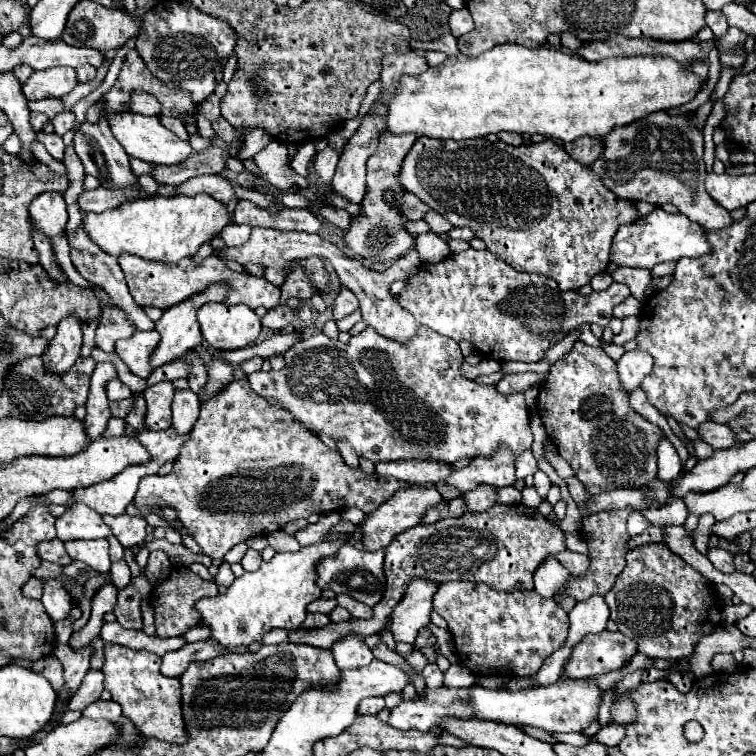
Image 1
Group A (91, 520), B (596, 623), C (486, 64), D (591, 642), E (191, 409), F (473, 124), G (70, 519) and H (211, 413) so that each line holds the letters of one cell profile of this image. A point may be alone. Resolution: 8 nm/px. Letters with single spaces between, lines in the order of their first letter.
A G
B
C F
D
E
H

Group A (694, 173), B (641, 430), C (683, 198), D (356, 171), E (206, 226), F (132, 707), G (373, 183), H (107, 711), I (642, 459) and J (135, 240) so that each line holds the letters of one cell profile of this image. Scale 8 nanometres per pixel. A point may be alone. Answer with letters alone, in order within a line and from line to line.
A C
B I
D
E J
F
G
H

